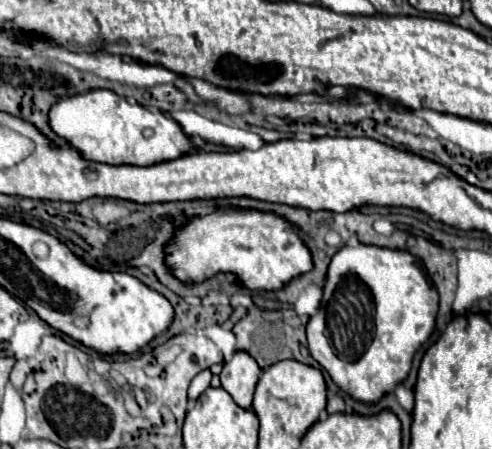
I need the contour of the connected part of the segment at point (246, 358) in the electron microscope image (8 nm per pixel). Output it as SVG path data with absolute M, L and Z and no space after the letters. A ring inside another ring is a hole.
M236 351L234 357L228 363L224 363L220 381L222 381L222 387L232 395L232 399L240 407L248 409L252 405L252 395L260 373L262 369L250 353Z

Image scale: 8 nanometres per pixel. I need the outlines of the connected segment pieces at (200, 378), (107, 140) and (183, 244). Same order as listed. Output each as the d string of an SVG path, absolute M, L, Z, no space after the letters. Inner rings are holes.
M204 369L204 371L200 371L194 379L192 379L192 383L190 383L190 389L188 389L188 397L190 399L196 399L206 387L210 387L210 379L212 379L212 373L210 373L210 369Z
M92 89L78 95L58 97L56 103L52 103L48 111L48 125L52 131L68 141L84 159L108 163L108 165L154 165L160 161L170 161L172 157L180 157L182 153L190 153L194 145L188 141L188 137L182 133L180 125L176 125L174 119L168 119L164 113L150 113L142 105L130 105L124 97L116 95L108 89Z
M236 209L234 213L208 213L204 217L194 217L186 227L176 231L174 241L166 247L166 265L170 265L178 279L182 281L204 281L208 277L214 277L218 271L232 271L236 273L242 283L252 291L276 291L284 283L288 283L292 277L298 277L300 273L306 273L312 269L312 257L306 249L306 245L296 237L294 233L286 231L288 223L274 215L274 213L260 213L252 209Z

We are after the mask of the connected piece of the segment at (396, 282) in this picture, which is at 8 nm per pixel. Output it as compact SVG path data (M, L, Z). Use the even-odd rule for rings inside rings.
M344 245L330 261L324 285L324 297L316 315L306 325L312 357L330 373L332 381L364 403L378 401L406 379L414 353L430 337L438 311L438 293L422 271L418 259L404 249L378 245Z

